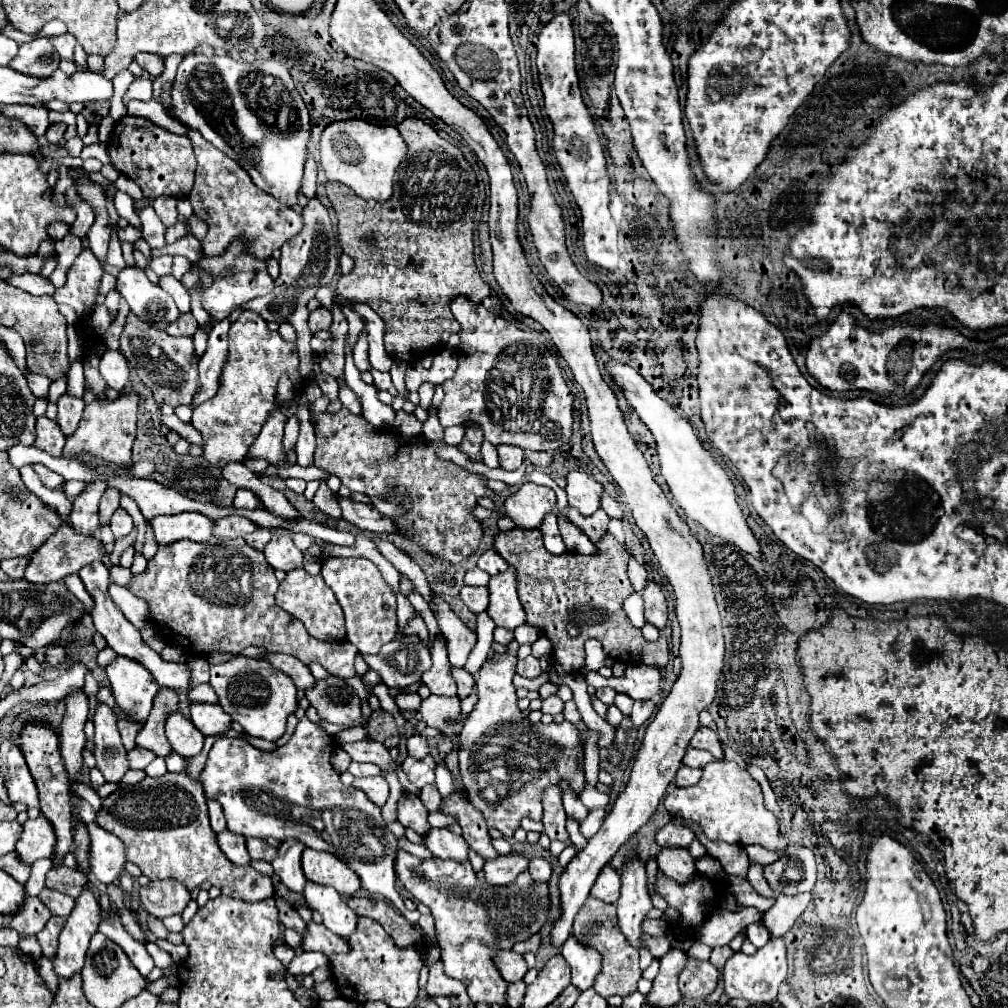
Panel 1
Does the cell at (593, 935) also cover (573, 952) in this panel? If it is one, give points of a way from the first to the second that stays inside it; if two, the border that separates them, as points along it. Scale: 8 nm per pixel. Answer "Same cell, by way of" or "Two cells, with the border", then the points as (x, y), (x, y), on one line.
Two cells, with the border (572, 936), (580, 944), (583, 944), (586, 948), (596, 950), (602, 956), (602, 971), (595, 979), (593, 988)

